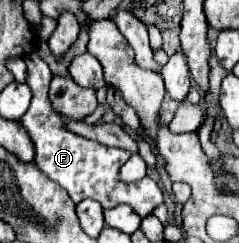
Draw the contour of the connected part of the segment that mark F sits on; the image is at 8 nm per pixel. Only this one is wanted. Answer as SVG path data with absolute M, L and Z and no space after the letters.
M38 53L26 55L24 61L28 65L32 103L30 103L30 109L26 111L26 115L22 117L22 125L34 143L36 167L42 173L46 173L52 181L56 181L60 187L64 187L74 203L80 203L82 199L90 197L90 199L96 199L104 209L126 203L140 217L150 215L152 209L164 201L162 191L158 189L156 181L152 181L150 177L144 177L140 187L136 183L134 185L120 183L118 169L128 161L130 153L122 151L122 149L112 149L112 147L100 145L96 141L90 141L90 139L84 139L84 137L72 133L66 127L66 117L62 113L58 113L48 99L48 89L50 89L50 81L52 81L52 73L48 69L48 63Z

